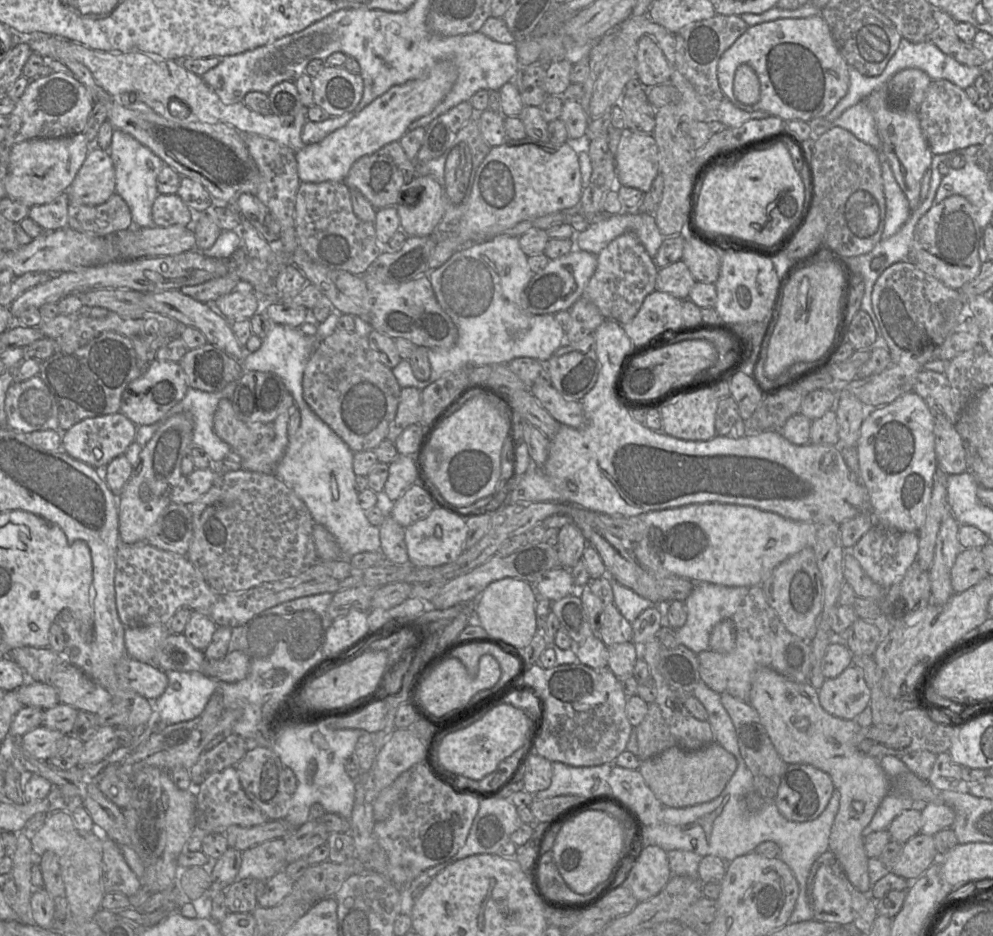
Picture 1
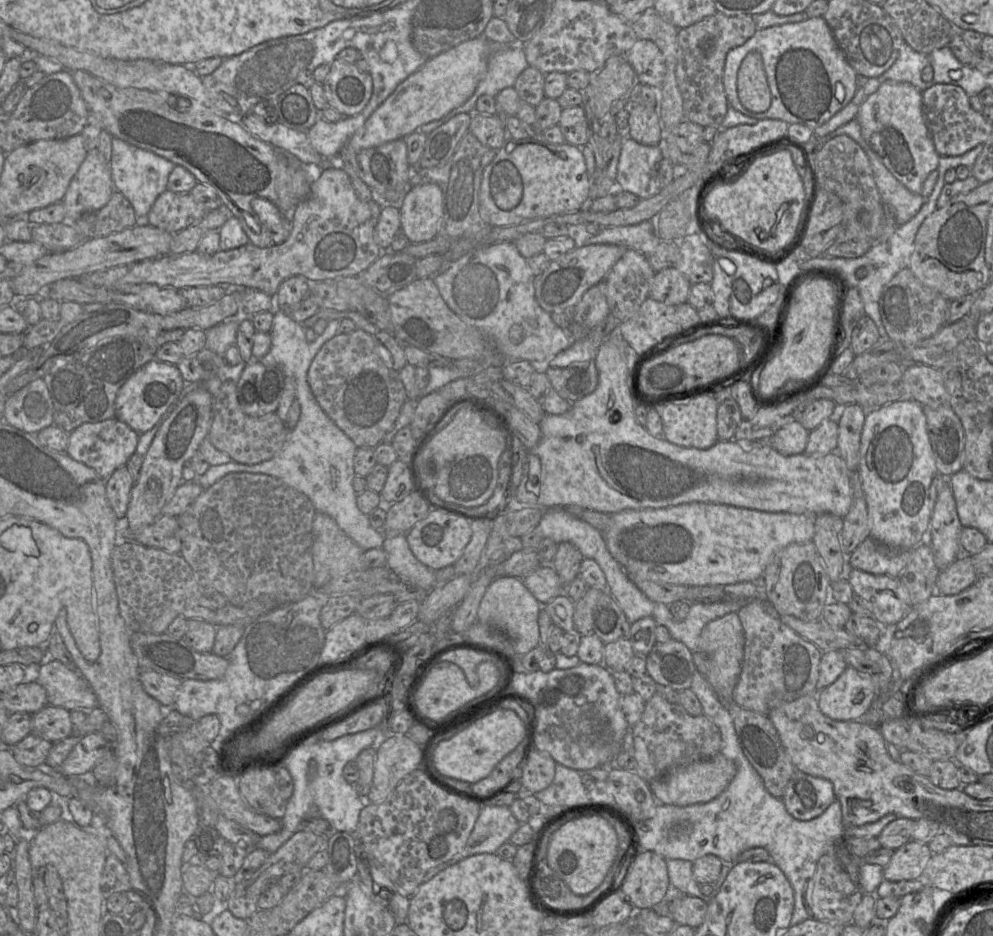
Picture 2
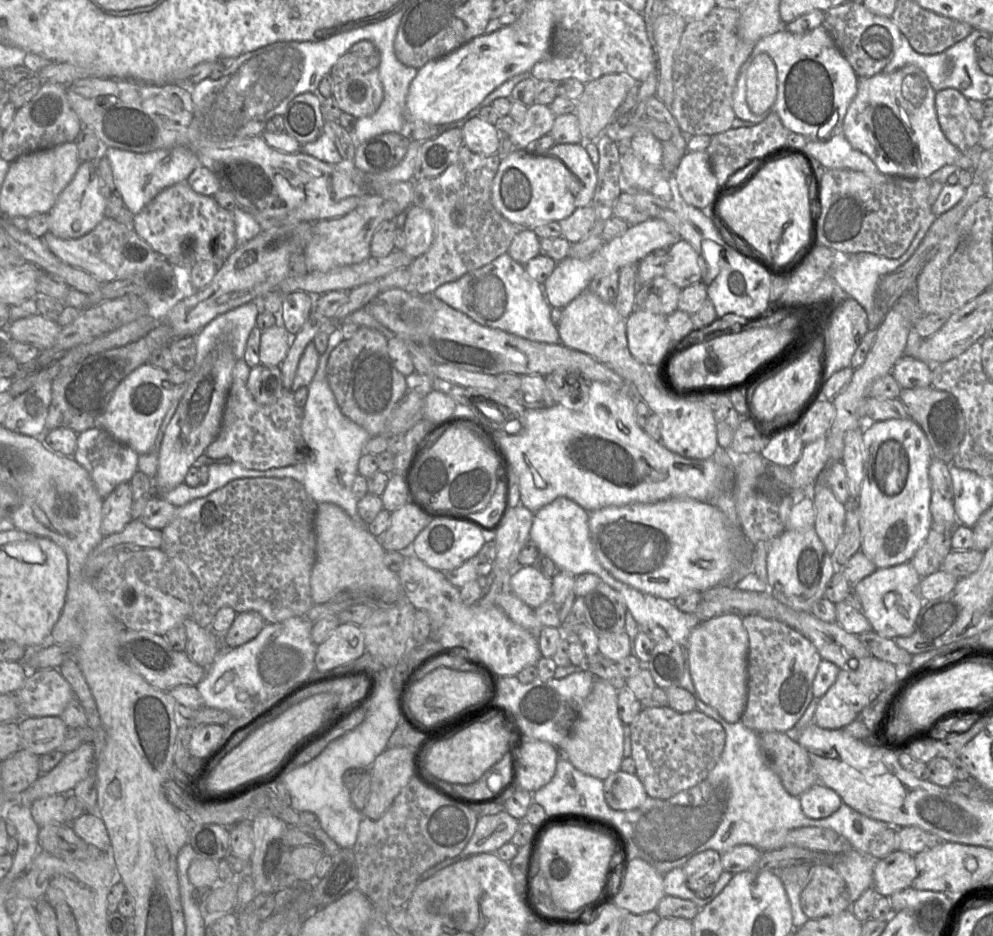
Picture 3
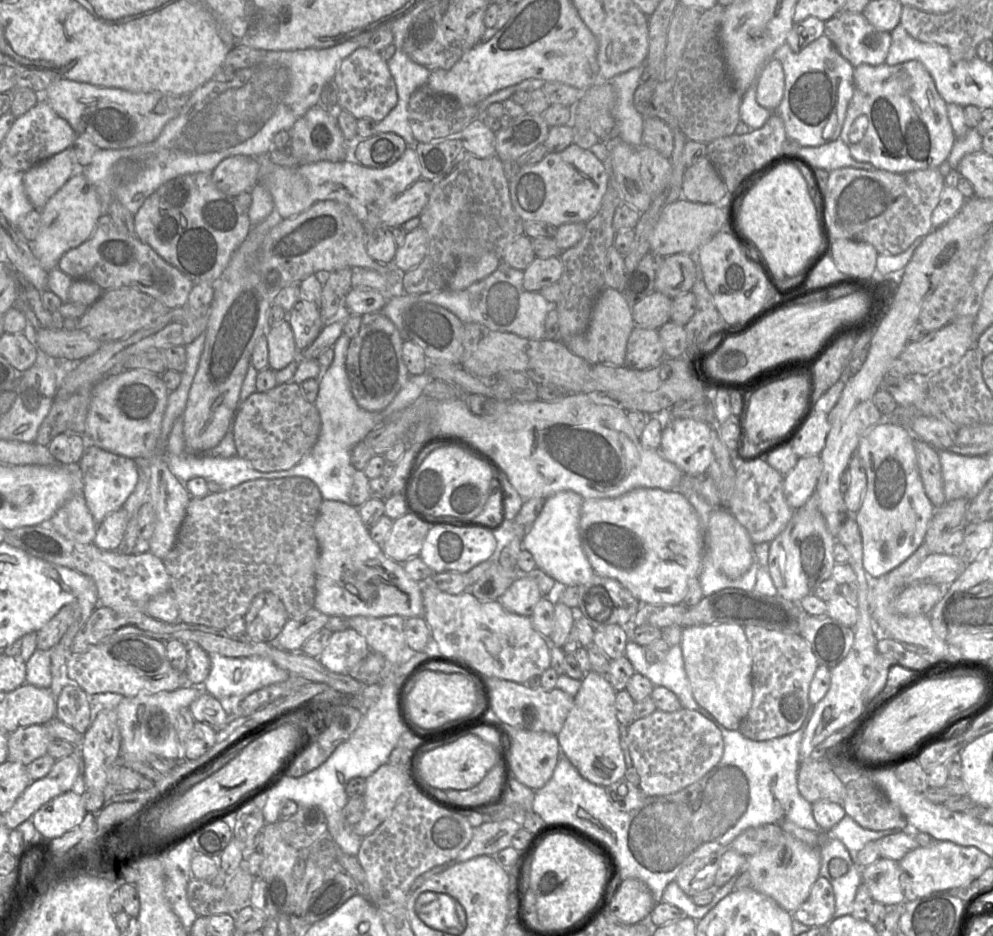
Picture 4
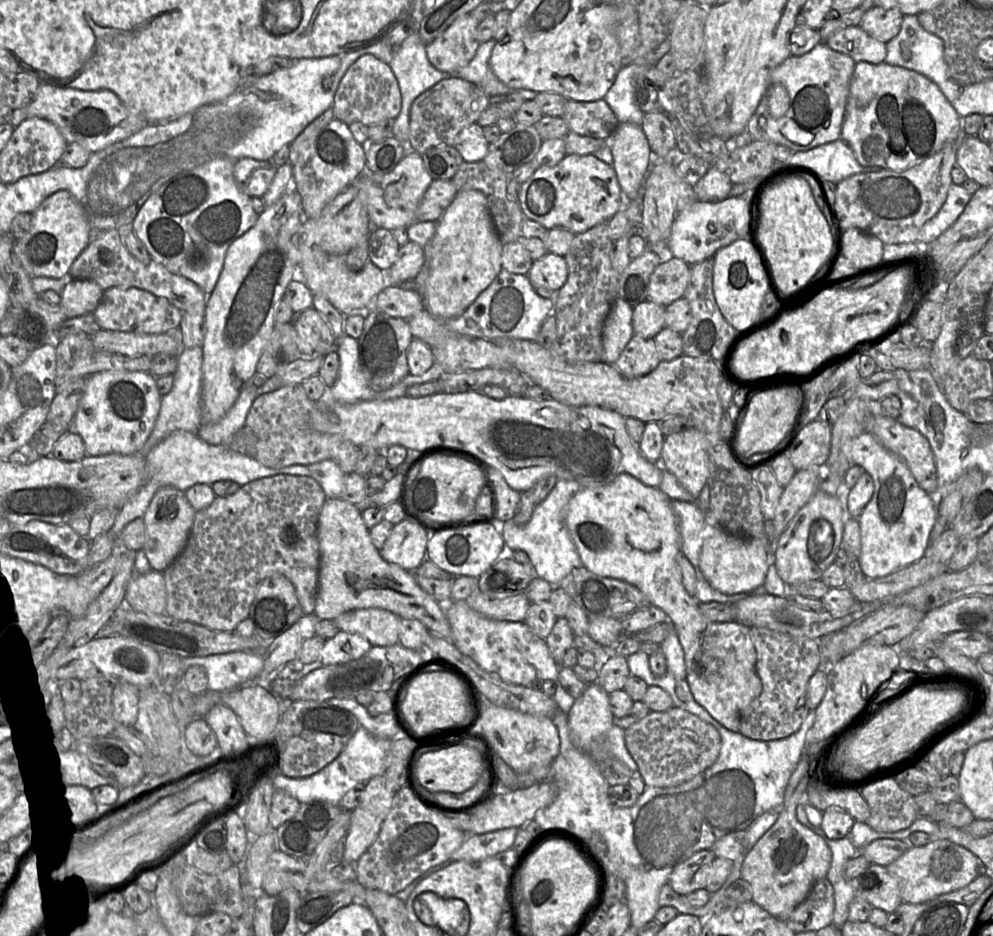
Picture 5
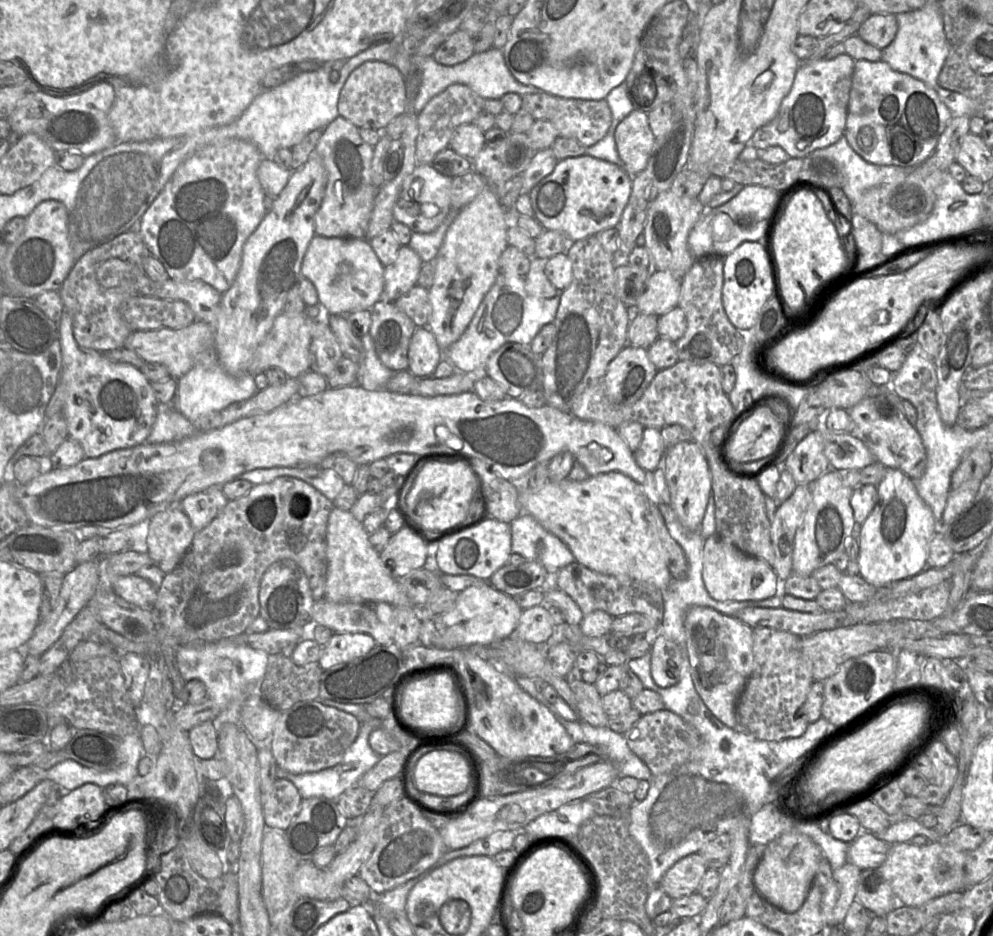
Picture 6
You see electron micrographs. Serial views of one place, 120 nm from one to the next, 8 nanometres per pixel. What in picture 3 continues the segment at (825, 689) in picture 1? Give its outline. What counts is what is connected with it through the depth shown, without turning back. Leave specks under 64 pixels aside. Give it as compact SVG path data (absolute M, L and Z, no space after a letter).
M874 656L860 660L855 671L840 670L836 681L818 700L813 723L822 729L842 730L851 724L859 713L873 702L886 688L897 684L895 665Z

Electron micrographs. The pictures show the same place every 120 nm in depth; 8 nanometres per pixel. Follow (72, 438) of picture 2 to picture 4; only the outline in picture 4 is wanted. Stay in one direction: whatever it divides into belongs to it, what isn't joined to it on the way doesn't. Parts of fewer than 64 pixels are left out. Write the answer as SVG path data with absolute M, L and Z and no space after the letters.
M87 444L78 466L84 481L83 494L86 504L98 524L110 513L123 508L137 486L141 473L136 460L114 454L92 444Z

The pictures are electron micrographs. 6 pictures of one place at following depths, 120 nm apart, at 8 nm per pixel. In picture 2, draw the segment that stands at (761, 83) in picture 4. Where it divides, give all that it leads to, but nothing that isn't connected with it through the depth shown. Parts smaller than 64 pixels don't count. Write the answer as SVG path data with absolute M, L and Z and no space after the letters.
M751 51L742 60L737 74L737 93L747 110L762 113L769 109L771 91L759 52Z

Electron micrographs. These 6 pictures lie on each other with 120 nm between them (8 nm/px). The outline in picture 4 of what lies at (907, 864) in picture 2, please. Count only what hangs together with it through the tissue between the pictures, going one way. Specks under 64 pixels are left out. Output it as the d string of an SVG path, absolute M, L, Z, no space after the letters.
M879 858L861 868L862 882L867 886L872 899L885 906L905 902L905 874L899 861Z

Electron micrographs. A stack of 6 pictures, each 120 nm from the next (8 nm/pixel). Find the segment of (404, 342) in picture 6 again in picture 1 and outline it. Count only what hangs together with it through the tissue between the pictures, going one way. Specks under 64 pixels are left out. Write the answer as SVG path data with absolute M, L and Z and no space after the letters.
M335 330L319 342L304 367L303 398L352 452L374 450L386 439L393 422L401 387L392 370L378 359L367 337Z

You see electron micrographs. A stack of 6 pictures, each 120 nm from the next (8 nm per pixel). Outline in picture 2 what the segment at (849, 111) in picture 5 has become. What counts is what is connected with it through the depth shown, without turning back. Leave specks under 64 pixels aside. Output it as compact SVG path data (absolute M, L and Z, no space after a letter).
M887 80L879 86L876 92L868 96L860 106L856 116L864 139L871 149L878 154L888 170L911 192L920 194L928 175L937 170L940 158L935 150L923 112L922 92L910 83Z

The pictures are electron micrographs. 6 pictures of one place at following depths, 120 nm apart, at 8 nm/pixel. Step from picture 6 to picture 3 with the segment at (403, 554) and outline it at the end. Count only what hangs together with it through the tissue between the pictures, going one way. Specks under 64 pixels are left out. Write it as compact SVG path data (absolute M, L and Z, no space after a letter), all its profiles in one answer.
M406 503L391 512L390 525L379 538L385 551L411 549L418 534L431 522L431 519L416 506Z

